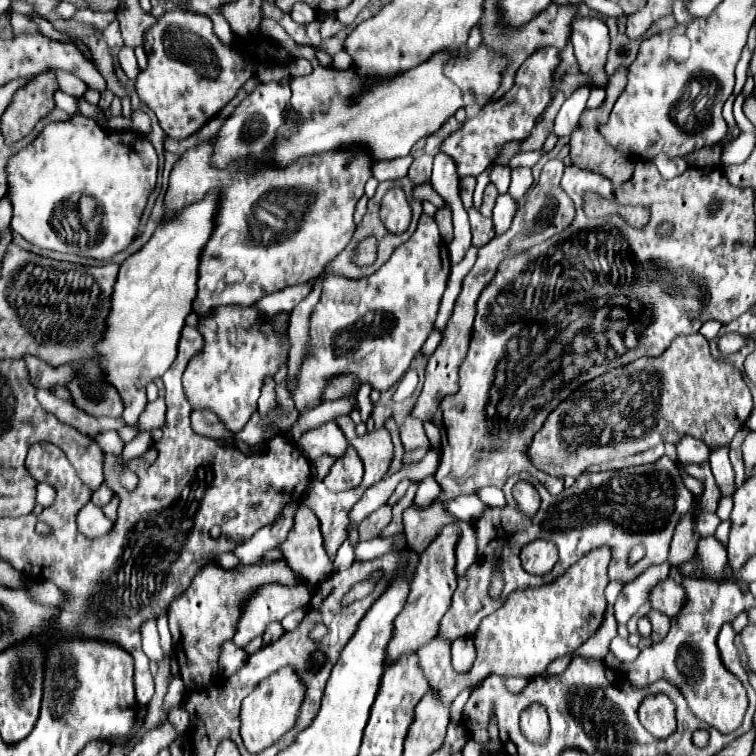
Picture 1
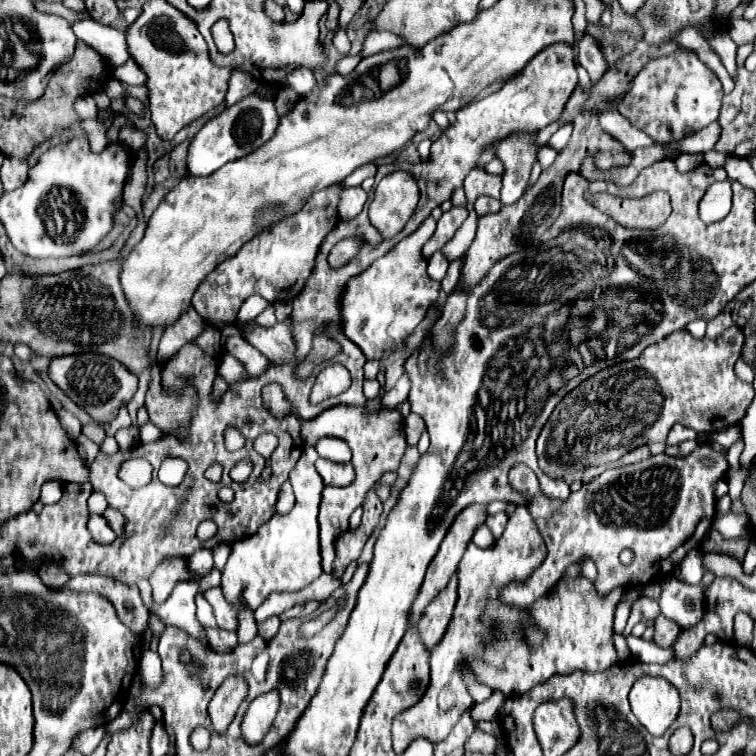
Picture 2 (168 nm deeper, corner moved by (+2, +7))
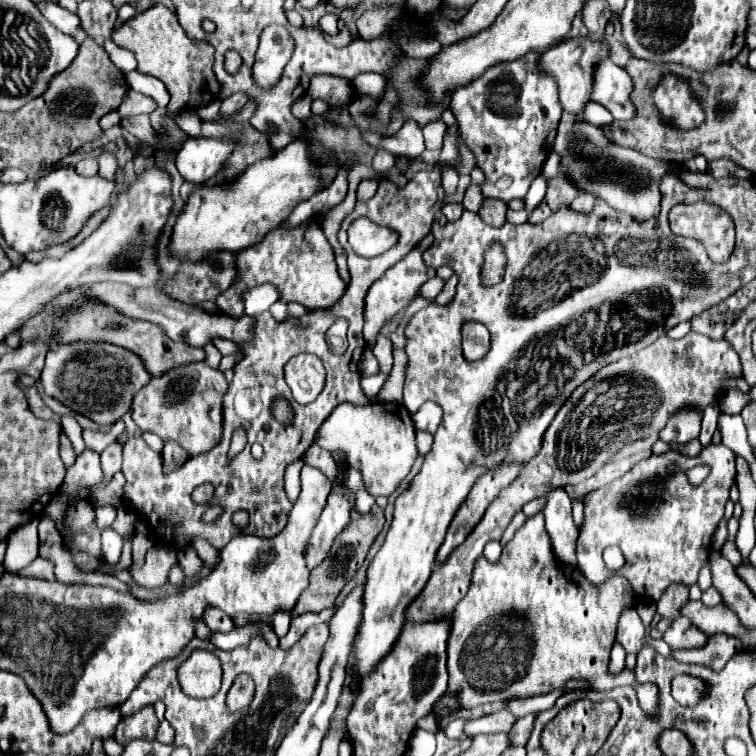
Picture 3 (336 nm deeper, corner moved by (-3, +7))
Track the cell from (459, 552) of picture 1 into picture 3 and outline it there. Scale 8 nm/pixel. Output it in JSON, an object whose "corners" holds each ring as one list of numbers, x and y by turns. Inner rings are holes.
{"corners":[[534,514,534,516,526,518,524,526,502,548,502,556,500,556,498,562,492,564,484,556,478,558,478,562,474,566,470,590,468,590,468,594,460,600,460,604,454,610,450,638,448,638,448,674,450,674,450,680,448,680,446,696,454,696,456,694,456,700,462,704,462,708,474,708,474,706,480,706,480,704,488,704,488,702,496,702,496,700,506,700,506,698,530,698,530,696,538,696,538,694,548,694,552,690,564,688,570,680,586,680,594,690,602,690,602,692,606,692,610,688,616,688,616,686,622,686,622,684,634,684,636,688,640,688,636,684,636,680,634,680,634,672,632,670,624,668,622,672,612,674,610,668,608,668,608,664,610,664,610,650,612,650,612,644,616,640,616,628,618,628,620,614,626,608,632,608,636,604,636,600,638,598,636,598,630,582,624,576,620,576,620,574,614,574,604,584,594,586,594,584,590,584,582,576,582,572,578,568,558,562,556,556,554,556,554,552,552,552,552,548,550,548,550,536,548,536,548,532,544,528,544,516,542,514]]}

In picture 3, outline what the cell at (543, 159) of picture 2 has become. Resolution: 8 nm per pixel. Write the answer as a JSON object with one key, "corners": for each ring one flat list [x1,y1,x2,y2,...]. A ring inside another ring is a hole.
{"corners":[[539,175,531,184,530,190,524,197,525,209,532,212,544,199,547,189,547,182,542,175]]}

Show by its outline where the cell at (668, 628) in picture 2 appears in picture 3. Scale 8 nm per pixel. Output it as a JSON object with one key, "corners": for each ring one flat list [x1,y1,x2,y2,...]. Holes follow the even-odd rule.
{"corners":[[676,618,670,628,664,632,664,642,668,642,674,650,680,648,698,648,704,646,708,640,708,634,694,628,694,624,690,624,690,620,686,618]]}

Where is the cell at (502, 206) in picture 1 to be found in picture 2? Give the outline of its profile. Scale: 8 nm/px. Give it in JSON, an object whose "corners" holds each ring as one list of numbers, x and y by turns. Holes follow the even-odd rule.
{"corners":[[513,132,509,138,501,138,501,140,493,142,495,156,503,162,501,204,515,204,523,196,527,180,529,180,529,174,531,174,531,168,537,162,539,146,535,144,535,140,537,140,537,132]]}

